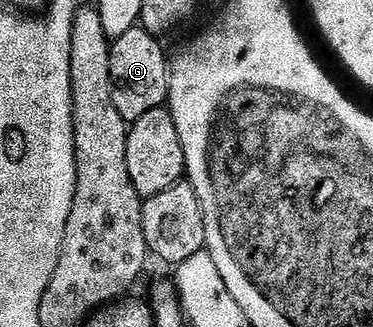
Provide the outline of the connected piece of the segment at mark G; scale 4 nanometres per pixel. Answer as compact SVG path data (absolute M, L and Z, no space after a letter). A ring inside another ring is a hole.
M135 26L128 30L128 34L120 34L110 45L110 57L112 58L112 90L116 110L120 110L120 118L124 118L127 125L135 124L148 110L156 110L163 107L170 99L170 65L171 61L166 60L166 52L162 49L163 41L146 31L141 26Z

